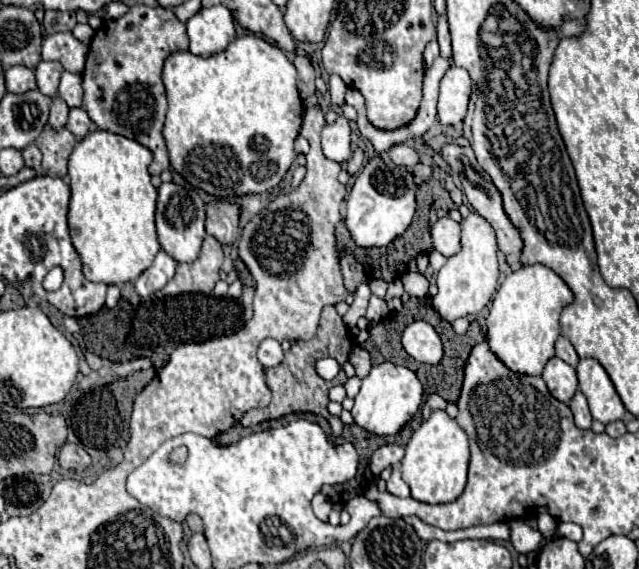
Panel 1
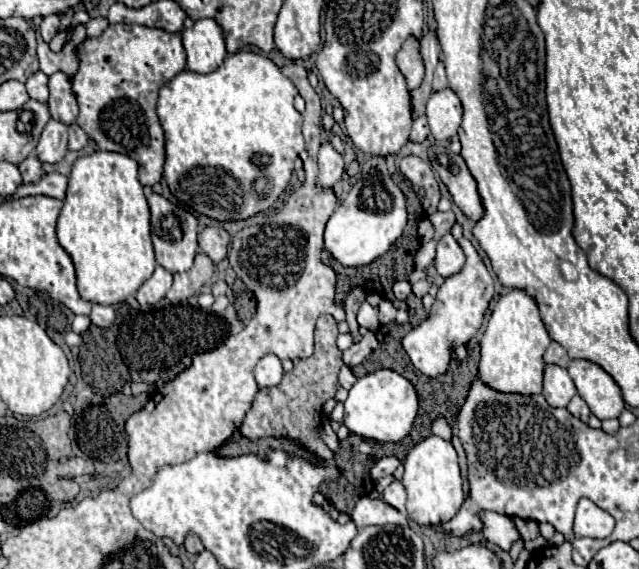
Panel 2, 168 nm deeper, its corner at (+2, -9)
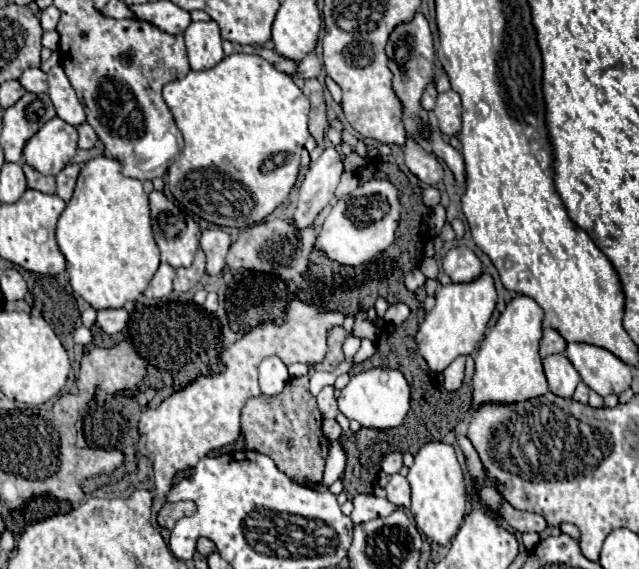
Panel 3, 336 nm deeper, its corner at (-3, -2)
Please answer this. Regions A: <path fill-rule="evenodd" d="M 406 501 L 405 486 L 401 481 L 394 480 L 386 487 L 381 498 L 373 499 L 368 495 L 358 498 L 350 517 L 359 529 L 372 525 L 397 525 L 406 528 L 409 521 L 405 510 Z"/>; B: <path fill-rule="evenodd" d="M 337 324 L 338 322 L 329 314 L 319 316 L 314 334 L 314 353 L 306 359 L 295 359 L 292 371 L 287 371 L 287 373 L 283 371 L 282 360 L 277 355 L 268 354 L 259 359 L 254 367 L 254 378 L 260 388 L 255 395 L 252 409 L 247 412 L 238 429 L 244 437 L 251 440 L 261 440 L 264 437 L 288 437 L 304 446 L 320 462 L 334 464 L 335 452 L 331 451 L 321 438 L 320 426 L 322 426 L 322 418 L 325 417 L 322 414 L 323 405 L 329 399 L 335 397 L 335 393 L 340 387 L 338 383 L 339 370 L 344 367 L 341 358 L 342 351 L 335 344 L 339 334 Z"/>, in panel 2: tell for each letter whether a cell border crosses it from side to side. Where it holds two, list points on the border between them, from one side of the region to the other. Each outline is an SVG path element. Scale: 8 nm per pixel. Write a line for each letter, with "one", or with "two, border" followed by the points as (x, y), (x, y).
A: two, border (381, 498), (393, 506), (405, 514)
B: two, border (284, 372), (277, 385), (260, 388)

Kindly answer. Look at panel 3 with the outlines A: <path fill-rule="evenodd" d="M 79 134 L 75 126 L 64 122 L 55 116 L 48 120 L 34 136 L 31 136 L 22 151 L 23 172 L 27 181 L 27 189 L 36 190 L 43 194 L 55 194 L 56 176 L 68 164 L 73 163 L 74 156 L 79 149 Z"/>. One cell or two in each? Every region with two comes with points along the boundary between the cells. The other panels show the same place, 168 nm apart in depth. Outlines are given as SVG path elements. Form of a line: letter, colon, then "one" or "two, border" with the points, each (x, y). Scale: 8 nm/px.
A: two, border (22, 163), (27, 163), (41, 173), (54, 177)

